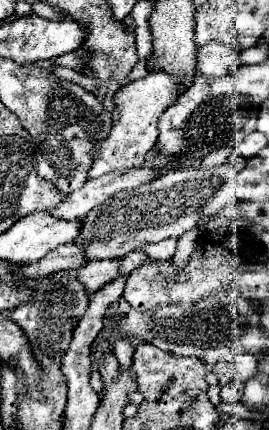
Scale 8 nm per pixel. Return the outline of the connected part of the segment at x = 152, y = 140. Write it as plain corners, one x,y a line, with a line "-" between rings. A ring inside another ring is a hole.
150,72
142,80
130,82
128,86
120,88
120,92
114,94
112,128
108,138
96,144
98,154
94,156
88,178
98,178
114,170
130,170
142,166
146,152
152,150
158,140
158,118
178,98
178,86
180,80
176,76
166,72

